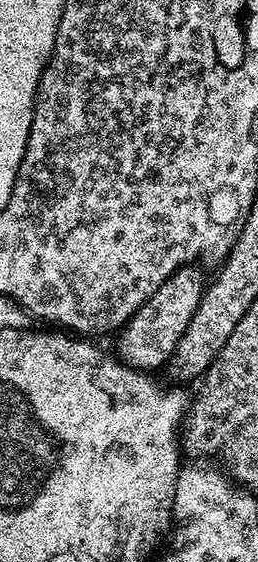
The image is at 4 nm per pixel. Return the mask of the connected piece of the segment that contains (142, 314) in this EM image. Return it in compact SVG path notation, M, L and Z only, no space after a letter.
M197 267L177 269L167 283L163 283L163 287L147 299L147 303L132 310L131 316L116 334L115 350L116 356L130 369L154 371L160 365L162 368L173 356L175 347L179 347L179 339L183 339L183 331L187 331L187 323L191 323L191 315L195 315L195 307L201 302L203 280L200 271Z

